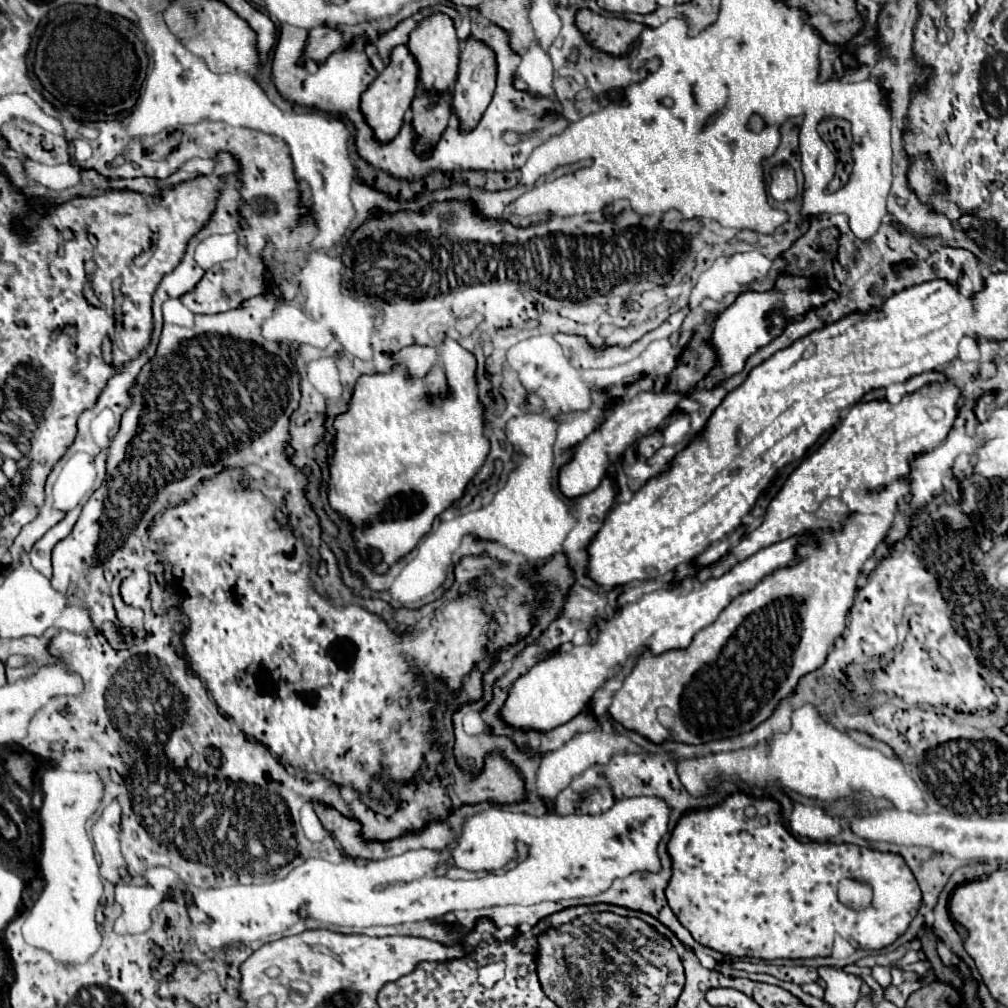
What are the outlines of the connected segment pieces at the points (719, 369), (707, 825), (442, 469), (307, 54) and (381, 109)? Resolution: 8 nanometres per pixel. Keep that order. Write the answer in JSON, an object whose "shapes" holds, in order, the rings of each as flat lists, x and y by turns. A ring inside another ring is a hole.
{"shapes":[[[783,277,783,281,775,283,775,289,771,293,741,293,731,307,727,307,715,321,713,329,713,339,711,345,717,349,719,355,719,365,699,383,703,389,715,387,721,379,735,375,743,369,745,361,749,355,753,355,761,345,767,345,773,337,777,337,785,323,789,319,801,319,807,309,819,307,829,299,835,299,835,291,821,287,821,289,811,289,811,281,795,281,795,277],[769,313,769,317,767,317]],[[743,793,731,795,727,797,721,805,713,807,713,809,703,809,703,811,691,811,685,813,677,827,671,833,671,841,667,845,668,853,673,859,673,877,669,881,667,887,667,903,673,909,673,913,677,915,679,923,695,937,695,941,699,941,701,945,719,951,723,955,731,955,731,957,757,957,757,959,811,959,811,957,829,957,831,955,831,947,833,947,833,939,835,935,841,935,843,939,847,939,855,949,883,949,887,945,891,945,895,939,899,939,907,927,911,925,911,921,915,919,919,907,921,907,921,889,911,873,911,869,905,865,903,857,893,855,893,853,881,853,881,851,871,851,865,847,857,847,857,845,833,845,833,843,801,843,797,841,781,823,779,817,779,805,777,801,771,799,751,799],[747,805,755,805,757,815,755,817,747,817,745,815,745,807],[843,877,857,877,857,881,871,885,873,889,873,901,871,905,875,907,865,907,861,911,853,911,847,905,843,905,837,899,837,885]],[[445,339,441,347,407,347,395,355,397,365,387,373,363,375,353,391,351,407,335,419,337,439,335,455,331,457,329,471,329,503,345,519,355,525,357,549,367,559,367,549,379,549,383,559,375,567,377,573,387,571,397,559,405,557,419,539,429,533,433,519,457,501,465,485,481,469,489,441,483,437,483,405,477,399,475,383,475,357,465,351,457,341],[433,365,441,365,447,375,451,395,435,405,425,395,425,375]],[[327,25,313,27,309,31,307,45,303,49,303,59,301,61,313,59,315,63,321,65,331,53,341,49,341,43,343,43,343,35,337,29,329,29]],[[405,45,395,47,391,53,389,65,379,73,379,77,369,85,369,89,361,97,361,113,367,121,367,125,373,129,375,141,389,143,391,139,397,137,397,133,403,125,403,117,415,97,417,81,419,81,419,69,415,65,415,59,411,57,411,53,407,53]]]}

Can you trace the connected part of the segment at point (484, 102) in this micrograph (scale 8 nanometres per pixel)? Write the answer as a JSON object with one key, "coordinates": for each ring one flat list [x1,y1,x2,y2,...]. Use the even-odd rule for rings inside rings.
{"coordinates":[[467,39,461,49,459,73,457,73,457,83,453,89,453,99,451,99,451,109,453,109,455,117,459,119,463,131,471,131,479,123,487,105,491,103,491,97,495,91,495,71,497,69,495,69,493,51,489,47,485,47,481,41]]}

